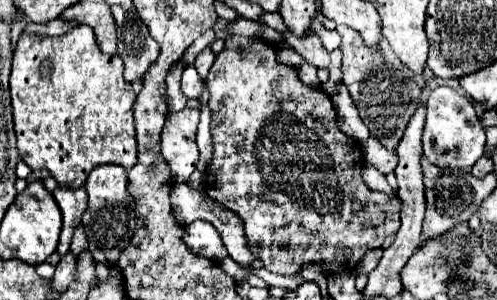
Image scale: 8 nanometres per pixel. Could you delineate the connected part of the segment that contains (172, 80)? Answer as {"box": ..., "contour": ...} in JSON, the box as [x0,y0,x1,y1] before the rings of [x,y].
{"box":[166,61,186,111],"contour":[[[178,61],[166,79],[168,91],[166,91],[166,101],[168,101],[168,109],[170,111],[180,111],[186,107],[186,95],[180,91],[180,75],[184,71],[184,61]]]}

